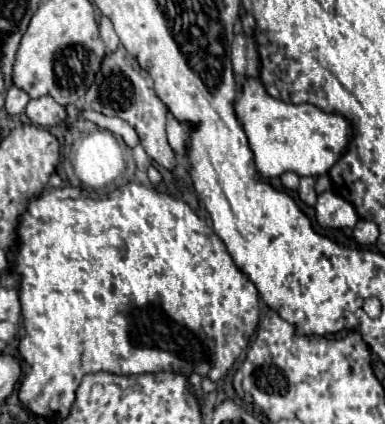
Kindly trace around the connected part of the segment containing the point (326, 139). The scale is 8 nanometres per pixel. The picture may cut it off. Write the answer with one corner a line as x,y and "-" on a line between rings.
248,77
242,85
240,97
234,101
234,113
246,131
262,179
274,179
286,171
300,177
326,175
346,149
352,131
352,125
340,115
324,113
310,103
294,105
270,97
256,77

